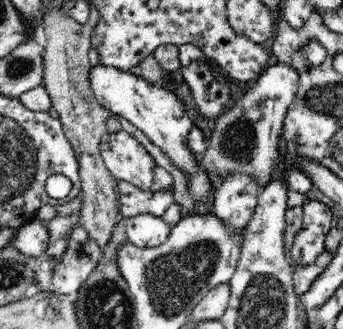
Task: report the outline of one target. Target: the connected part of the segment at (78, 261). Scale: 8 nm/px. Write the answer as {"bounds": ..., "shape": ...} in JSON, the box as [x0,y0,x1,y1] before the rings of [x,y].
{"bounds":[49,224,102,296],"shape":[[[79,224],[68,235],[65,253],[54,267],[52,289],[49,292],[63,296],[77,293],[97,267],[102,254],[99,244],[88,239],[87,232]]]}

